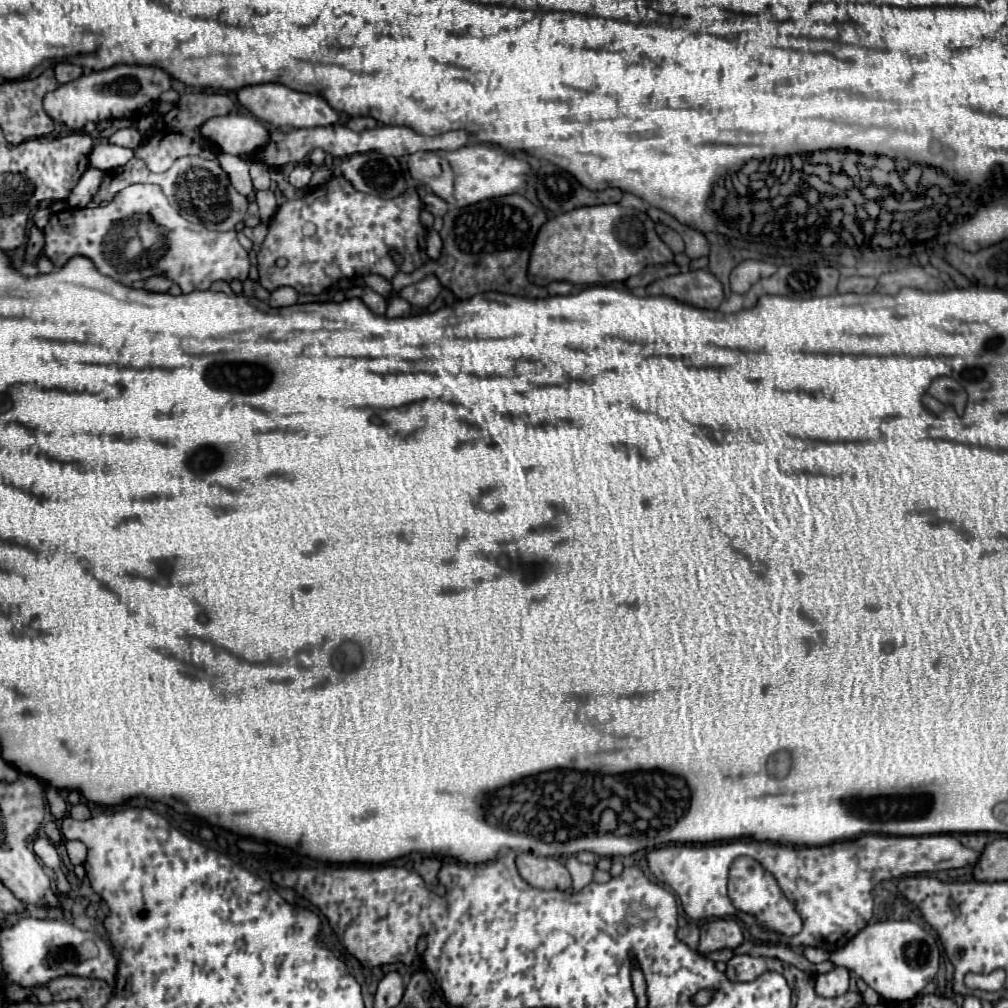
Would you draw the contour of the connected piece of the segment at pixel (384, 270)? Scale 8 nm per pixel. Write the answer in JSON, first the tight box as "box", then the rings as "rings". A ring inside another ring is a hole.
{"box":[257,177,427,295],"rings":[[[333,177],[307,197],[285,201],[271,217],[269,233],[257,253],[259,283],[267,291],[289,285],[299,293],[319,295],[343,277],[377,273],[393,279],[397,271],[411,273],[427,261],[419,211],[421,201],[415,189],[407,189],[403,199],[375,199],[375,195],[355,191],[347,179]],[[307,221],[315,225],[313,235],[301,231]],[[391,251],[401,253],[401,265],[391,259]]]}

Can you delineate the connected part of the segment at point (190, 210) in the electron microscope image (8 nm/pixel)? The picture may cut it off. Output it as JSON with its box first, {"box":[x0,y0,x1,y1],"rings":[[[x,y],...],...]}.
{"box":[95,155,247,231],"rings":[[[197,155],[179,157],[167,171],[153,173],[147,169],[143,159],[131,159],[119,173],[115,173],[111,179],[103,179],[99,191],[95,193],[95,201],[111,201],[121,189],[133,185],[133,183],[157,183],[169,203],[191,223],[203,223],[207,229],[215,231],[229,231],[233,229],[245,215],[247,215],[247,199],[239,195],[233,185],[229,183],[227,173],[219,167],[217,161],[203,159]]]}

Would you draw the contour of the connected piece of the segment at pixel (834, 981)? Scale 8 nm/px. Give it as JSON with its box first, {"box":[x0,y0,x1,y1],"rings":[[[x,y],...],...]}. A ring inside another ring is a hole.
{"box":[815,967,849,997],"rings":[[[833,967],[829,973],[817,977],[815,991],[823,997],[839,997],[849,989],[849,971],[845,967]]]}

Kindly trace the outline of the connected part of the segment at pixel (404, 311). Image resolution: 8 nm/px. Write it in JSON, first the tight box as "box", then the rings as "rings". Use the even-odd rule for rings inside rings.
{"box":[385,297,411,317],"rings":[[[393,297],[389,301],[389,307],[387,307],[385,315],[387,317],[407,317],[407,315],[411,315],[411,305],[401,297]]]}

